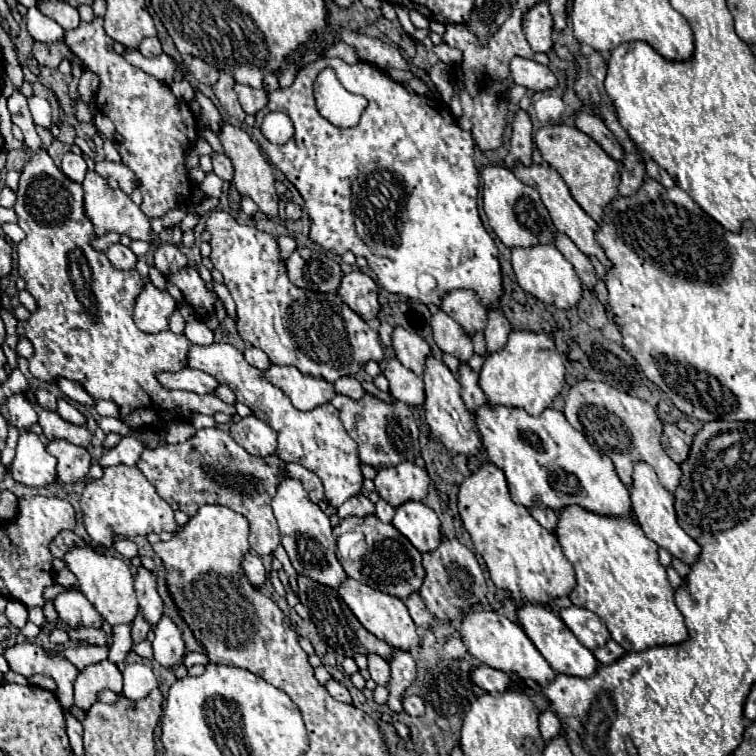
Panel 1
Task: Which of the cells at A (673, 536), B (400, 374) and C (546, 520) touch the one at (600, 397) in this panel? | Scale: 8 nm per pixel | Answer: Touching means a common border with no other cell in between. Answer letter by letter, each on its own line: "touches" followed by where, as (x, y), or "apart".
A: touches (655, 474)
B: apart
C: apart

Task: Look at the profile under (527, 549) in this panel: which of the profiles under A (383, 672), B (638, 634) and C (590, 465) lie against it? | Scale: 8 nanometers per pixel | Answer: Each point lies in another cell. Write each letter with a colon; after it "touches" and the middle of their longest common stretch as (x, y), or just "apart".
A: apart
B: touches (569, 562)
C: touches (508, 486)

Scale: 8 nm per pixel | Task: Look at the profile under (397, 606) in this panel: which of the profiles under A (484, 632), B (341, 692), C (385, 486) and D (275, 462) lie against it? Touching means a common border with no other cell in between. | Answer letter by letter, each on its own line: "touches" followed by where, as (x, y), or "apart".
A: apart
B: apart
C: apart
D: apart

